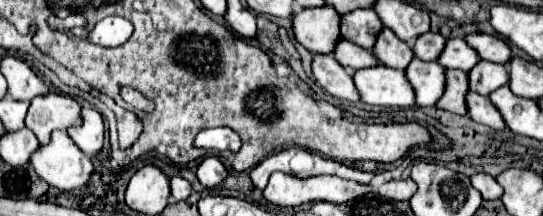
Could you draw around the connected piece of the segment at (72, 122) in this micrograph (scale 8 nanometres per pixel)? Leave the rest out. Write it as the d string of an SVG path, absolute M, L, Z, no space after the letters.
M50 92L30 102L26 126L36 134L40 144L50 142L52 130L68 130L82 124L82 106L72 96Z

